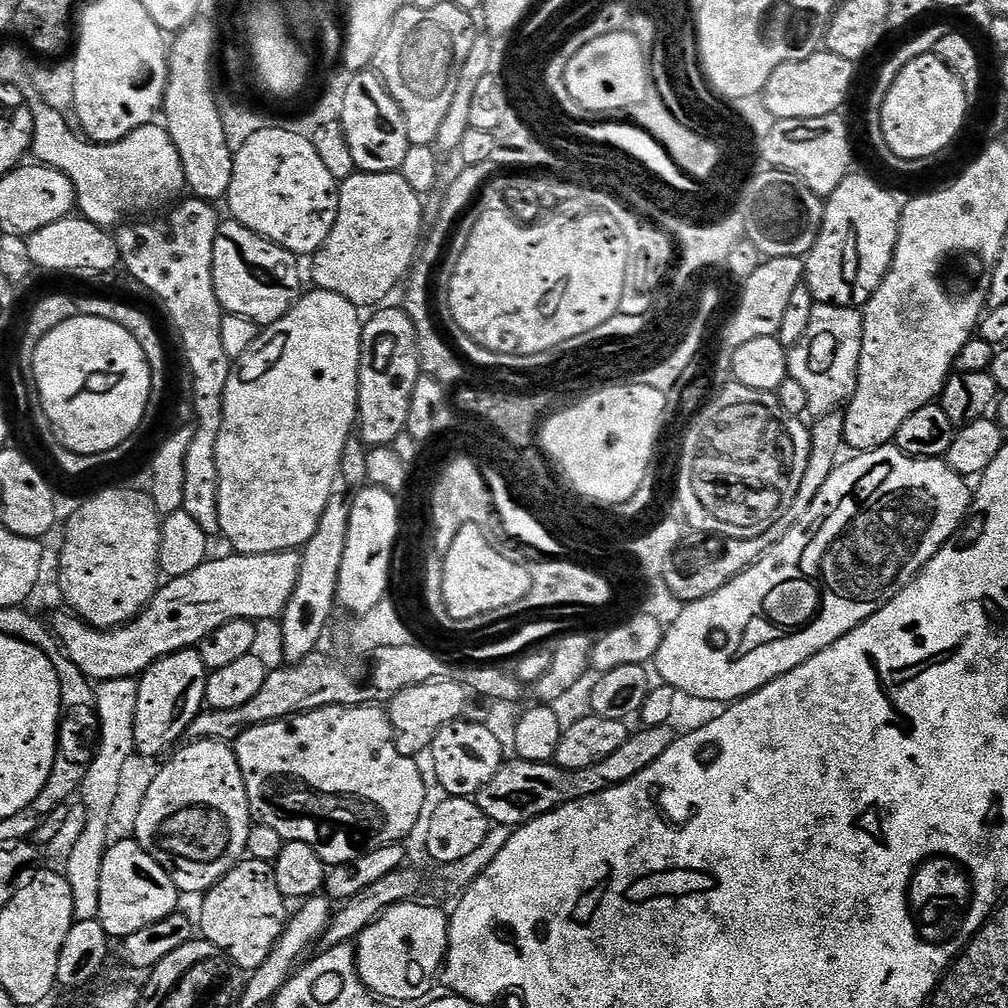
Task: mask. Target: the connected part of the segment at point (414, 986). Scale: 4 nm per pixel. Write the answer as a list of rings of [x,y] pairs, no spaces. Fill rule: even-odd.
[[[420,903],[395,904],[386,909],[356,939],[356,971],[371,988],[382,993],[385,1001],[425,999],[434,987],[432,979],[435,976],[437,979],[443,969],[444,957],[448,954],[449,913]]]

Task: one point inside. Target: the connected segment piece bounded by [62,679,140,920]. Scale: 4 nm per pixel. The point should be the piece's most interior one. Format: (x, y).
(116, 700)

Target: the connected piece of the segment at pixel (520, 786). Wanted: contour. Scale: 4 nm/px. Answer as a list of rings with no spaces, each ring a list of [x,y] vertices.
[[[671,723],[659,724],[653,728],[641,727],[640,732],[633,731],[610,758],[598,762],[594,766],[586,766],[582,770],[566,770],[559,768],[554,762],[530,762],[519,758],[509,759],[482,786],[474,799],[476,805],[485,812],[492,824],[505,824],[513,830],[522,824],[529,824],[534,818],[552,812],[555,808],[566,806],[570,802],[585,800],[591,796],[600,796],[607,788],[618,786],[646,770],[678,739],[678,732],[672,729]]]

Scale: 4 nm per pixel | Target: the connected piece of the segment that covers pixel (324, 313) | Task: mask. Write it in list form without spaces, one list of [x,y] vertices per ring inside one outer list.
[[[319,290],[311,291],[305,291],[297,304],[282,319],[267,325],[261,331],[254,346],[250,346],[250,350],[242,354],[242,358],[233,367],[230,378],[226,382],[222,430],[218,434],[218,446],[216,447],[218,482],[220,483],[218,486],[218,518],[223,539],[228,539],[236,547],[233,549],[241,556],[303,549],[304,543],[318,530],[318,518],[322,518],[322,510],[326,510],[326,506],[334,499],[335,492],[332,491],[336,488],[336,480],[338,484],[342,454],[346,450],[346,442],[354,435],[354,429],[358,424],[356,407],[360,385],[361,309],[338,294]]]

